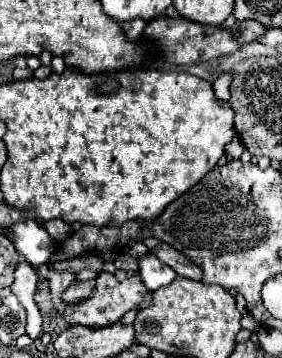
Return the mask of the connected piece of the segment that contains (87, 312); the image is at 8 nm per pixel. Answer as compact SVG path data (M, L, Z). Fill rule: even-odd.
M100 272L96 278L96 294L92 294L92 298L88 298L88 302L80 302L80 306L68 306L64 316L66 316L66 320L70 320L70 324L84 324L84 326L92 326L92 328L108 326L108 324L114 324L128 310L140 306L144 302L146 294L148 294L148 290L144 288L140 274L134 274L120 282L114 278L114 274Z

